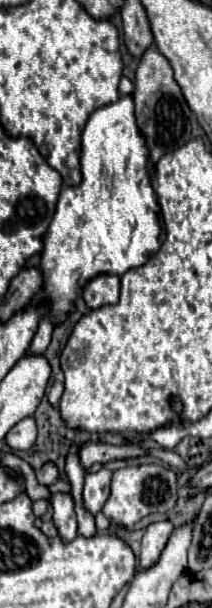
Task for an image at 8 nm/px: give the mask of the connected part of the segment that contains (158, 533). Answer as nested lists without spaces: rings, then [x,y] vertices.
[[[170,519],[164,521],[154,521],[146,527],[144,537],[142,537],[142,547],[140,547],[140,565],[150,567],[162,553],[174,525]]]

